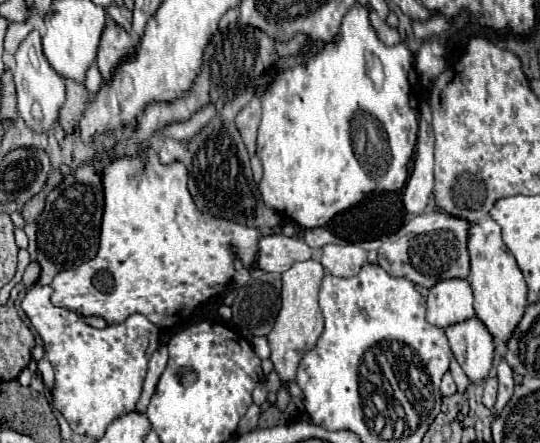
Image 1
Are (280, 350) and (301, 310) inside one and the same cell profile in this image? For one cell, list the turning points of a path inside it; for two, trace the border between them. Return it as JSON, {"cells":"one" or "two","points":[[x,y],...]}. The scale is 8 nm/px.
{"cells":"one","points":[[280,348]]}

